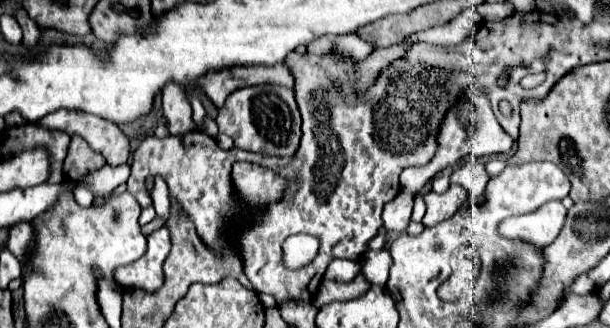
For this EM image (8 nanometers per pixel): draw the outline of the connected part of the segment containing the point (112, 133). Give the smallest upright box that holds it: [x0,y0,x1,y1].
[41,111,129,167]

